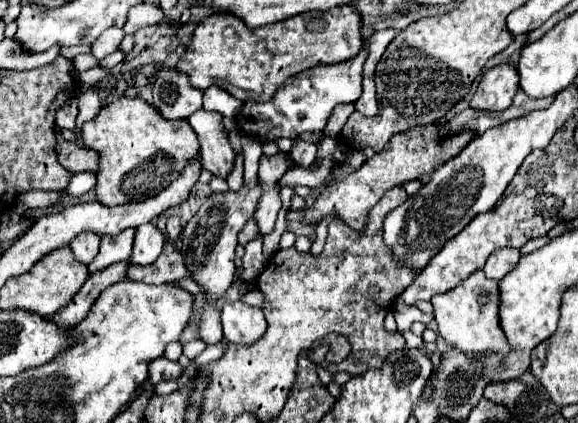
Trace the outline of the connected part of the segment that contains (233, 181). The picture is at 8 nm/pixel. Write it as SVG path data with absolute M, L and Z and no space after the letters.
M236 154L236 160L234 162L234 168L232 169L232 172L227 176L227 183L229 186L229 189L232 191L238 191L244 180L243 180L243 172L244 172L244 166L243 166L243 156Z

